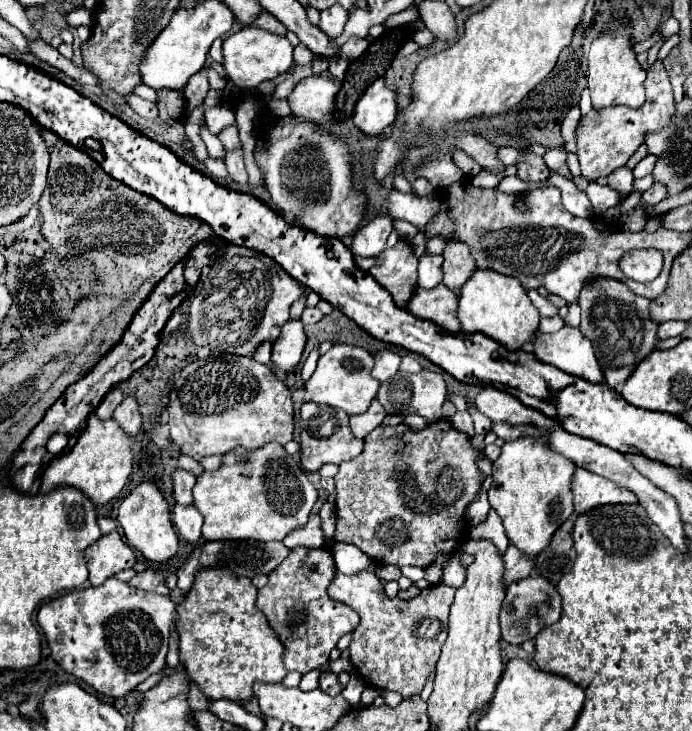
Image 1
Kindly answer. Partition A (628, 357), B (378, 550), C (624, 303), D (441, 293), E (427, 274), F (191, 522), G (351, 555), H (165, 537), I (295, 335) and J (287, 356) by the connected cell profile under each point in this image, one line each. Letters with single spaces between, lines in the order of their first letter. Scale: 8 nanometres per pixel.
A C
B
D
E
F
G
H
I J

